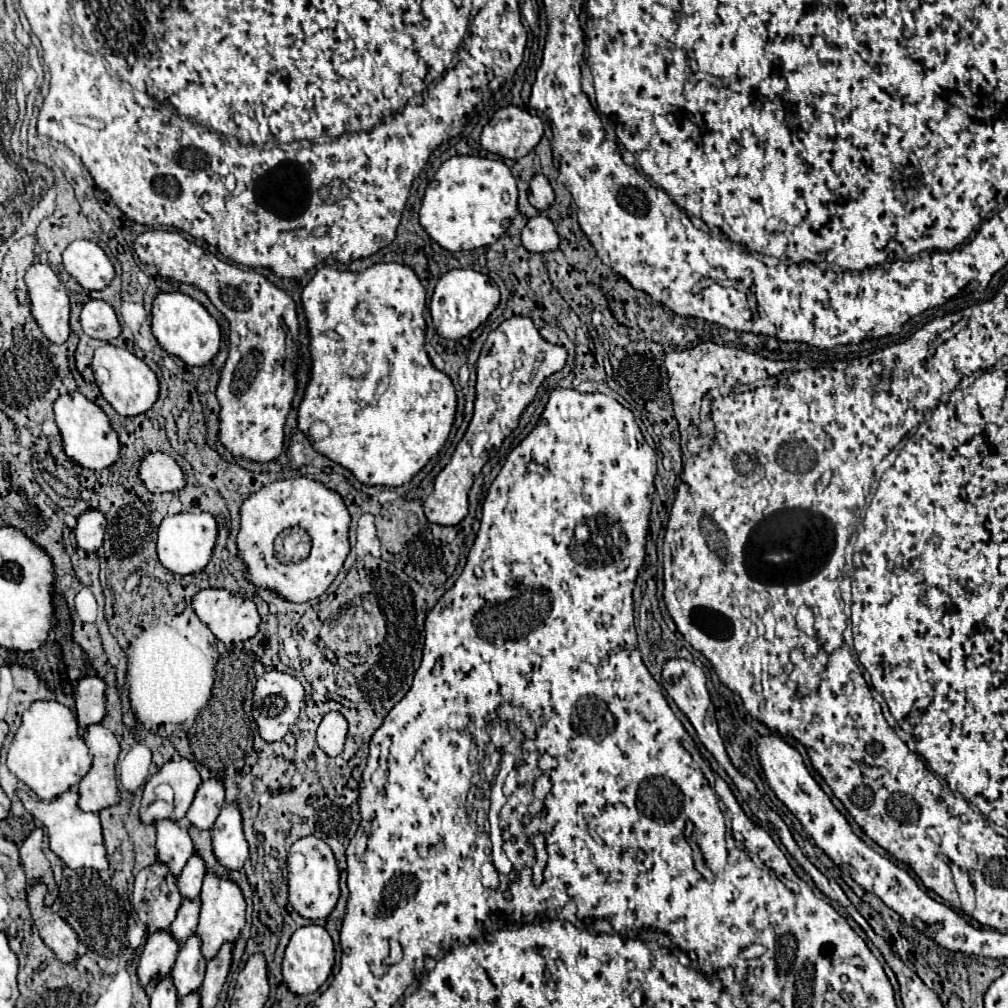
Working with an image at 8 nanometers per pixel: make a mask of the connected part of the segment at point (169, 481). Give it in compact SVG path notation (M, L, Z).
M149 453L141 461L141 481L151 493L175 493L185 487L185 473L165 453Z

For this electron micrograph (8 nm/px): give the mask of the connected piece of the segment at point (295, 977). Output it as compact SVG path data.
M307 925L293 933L293 937L285 949L283 979L289 987L289 991L293 991L297 995L309 995L309 993L315 993L329 979L333 965L335 965L335 945L333 945L331 935L327 933L325 927Z

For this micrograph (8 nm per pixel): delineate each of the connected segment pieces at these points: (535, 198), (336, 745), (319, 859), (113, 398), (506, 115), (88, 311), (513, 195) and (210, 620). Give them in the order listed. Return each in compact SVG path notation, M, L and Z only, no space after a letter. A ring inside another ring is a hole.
M535 173L533 179L529 181L529 203L535 209L547 209L553 205L553 189L549 179L543 173Z
M331 711L323 717L319 729L317 729L317 743L319 747L329 755L337 757L343 753L343 745L347 739L349 723L339 711Z
M303 837L289 849L287 857L287 879L289 879L289 903L295 911L307 919L325 919L337 905L341 895L339 889L339 867L331 847L317 837Z
M109 343L101 345L93 357L93 373L95 373L95 381L97 381L103 397L123 417L135 417L135 415L147 413L159 399L157 375L127 349L119 349Z
M507 105L495 111L481 133L481 147L501 155L519 159L527 155L543 135L543 123L527 109Z
M91 299L83 305L81 327L89 337L101 341L111 341L121 333L115 309L107 301L97 301L97 299Z
M457 155L447 159L435 173L421 201L419 221L447 251L469 251L491 245L505 229L517 211L517 185L509 167L497 159L475 155Z
M203 589L193 599L193 609L201 617L201 621L213 631L213 635L223 643L239 643L251 639L261 625L261 615L253 599L247 599L239 593L231 593L225 589Z

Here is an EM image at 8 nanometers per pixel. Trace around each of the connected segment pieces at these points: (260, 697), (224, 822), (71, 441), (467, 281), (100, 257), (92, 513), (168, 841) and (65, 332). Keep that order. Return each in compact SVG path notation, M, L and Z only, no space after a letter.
M275 669L267 671L257 681L255 691L253 691L253 717L259 725L261 737L269 743L281 741L289 733L289 727L299 719L303 701L305 701L305 689L297 677L293 677L289 673L275 671Z
M237 801L225 803L213 825L213 851L229 871L241 869L249 857L249 845L243 835L243 815Z
M75 391L71 395L59 397L55 401L53 409L55 409L57 427L59 427L61 437L63 437L63 451L75 463L79 463L81 467L99 471L99 469L111 467L119 459L119 449L121 449L119 435L117 435L115 427L111 425L109 417L105 415L105 411L99 405L95 405L93 401L89 401L83 393Z
M451 269L437 281L435 293L429 303L429 311L433 317L433 325L441 337L461 339L475 331L481 323L485 323L497 305L499 287L489 279L489 275L483 275L475 269Z
M77 239L67 247L63 253L63 265L67 273L89 291L107 287L115 277L115 269L107 253L89 239Z
M87 509L81 517L75 531L75 539L77 539L77 547L85 549L85 551L97 551L103 543L103 535L105 535L105 525L107 519L99 509Z
M175 819L157 821L157 859L165 861L179 875L191 855L193 841L189 837L189 825Z
M43 263L31 265L25 279L29 287L33 317L49 341L57 345L65 343L71 333L71 303L63 281L49 265Z

